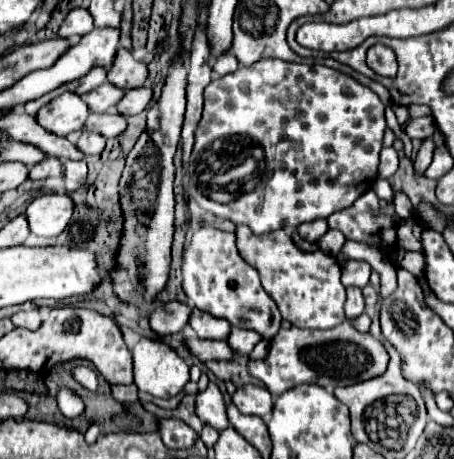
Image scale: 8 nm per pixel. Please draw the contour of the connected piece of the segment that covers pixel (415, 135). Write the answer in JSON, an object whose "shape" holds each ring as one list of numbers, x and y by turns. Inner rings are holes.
{"shape":[[425,116,421,118,410,118,404,126,404,132,410,136,411,139,427,139,432,136,432,132,436,130,434,118,432,116]]}

